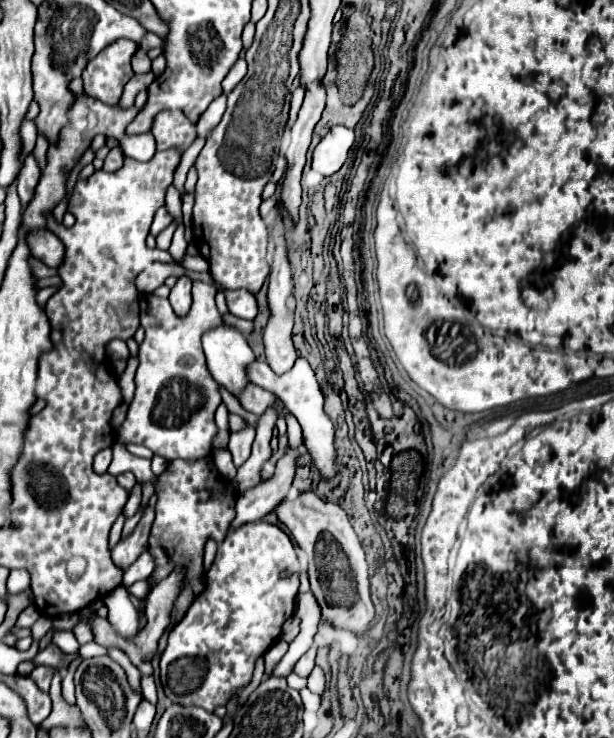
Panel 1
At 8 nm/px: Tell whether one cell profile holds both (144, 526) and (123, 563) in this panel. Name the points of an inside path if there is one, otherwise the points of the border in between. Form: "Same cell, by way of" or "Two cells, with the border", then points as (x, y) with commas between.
Same cell, by way of (131, 547), (128, 560)

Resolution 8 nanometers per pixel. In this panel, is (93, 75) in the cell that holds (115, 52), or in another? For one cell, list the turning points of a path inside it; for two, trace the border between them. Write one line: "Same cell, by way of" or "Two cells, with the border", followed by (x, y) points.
Same cell, by way of (107, 79)

